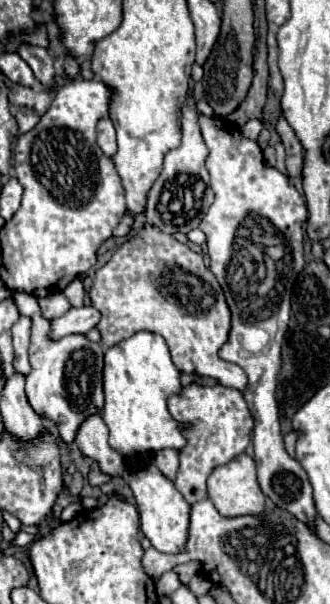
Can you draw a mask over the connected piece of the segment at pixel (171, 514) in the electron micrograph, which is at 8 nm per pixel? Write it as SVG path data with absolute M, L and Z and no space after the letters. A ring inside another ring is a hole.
M153 464L143 468L129 468L123 474L123 480L131 486L137 510L141 516L141 530L151 540L151 544L165 554L179 554L187 546L187 530L189 530L189 512L191 506L185 502L183 494L175 488L171 480L167 480Z

